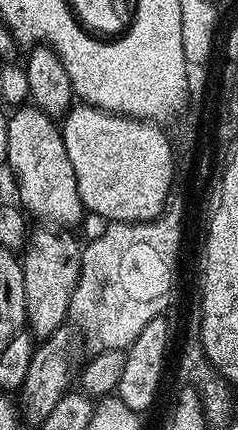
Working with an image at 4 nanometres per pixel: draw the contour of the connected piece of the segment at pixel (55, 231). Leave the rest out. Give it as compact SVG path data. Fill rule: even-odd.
M35 227L30 230L21 253L23 282L25 283L26 328L32 337L42 339L53 335L68 320L73 291L81 271L83 251L81 241L74 232L59 227Z

